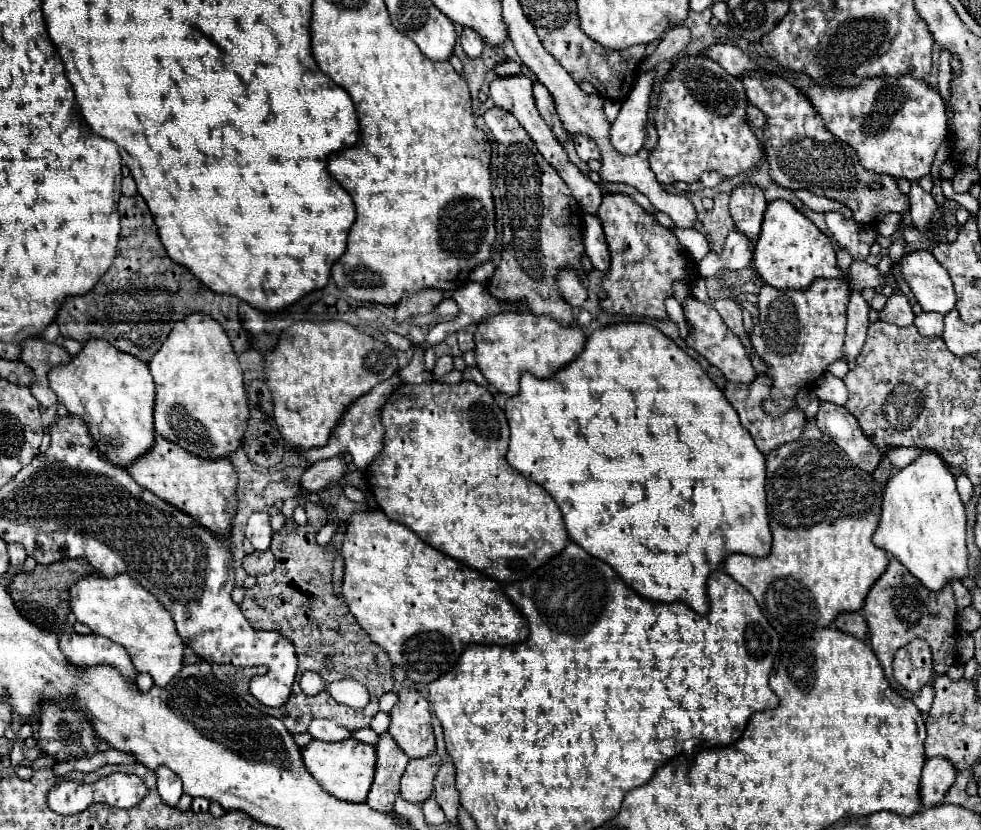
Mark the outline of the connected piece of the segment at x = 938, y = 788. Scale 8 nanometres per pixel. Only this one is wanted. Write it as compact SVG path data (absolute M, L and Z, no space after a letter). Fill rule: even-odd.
M927 759L925 767L923 767L923 775L921 775L921 789L919 789L923 809L939 805L943 801L945 793L955 783L955 777L957 777L957 773L949 761Z

